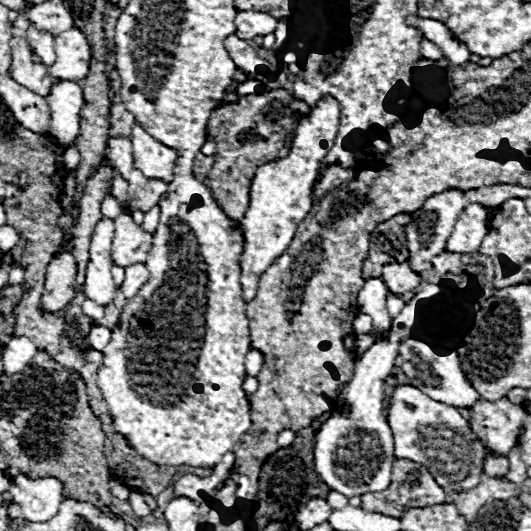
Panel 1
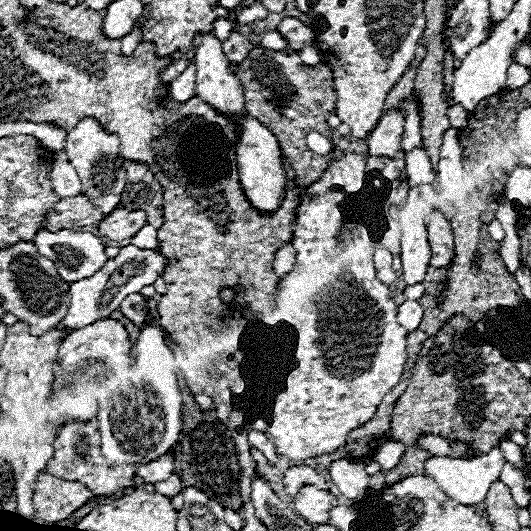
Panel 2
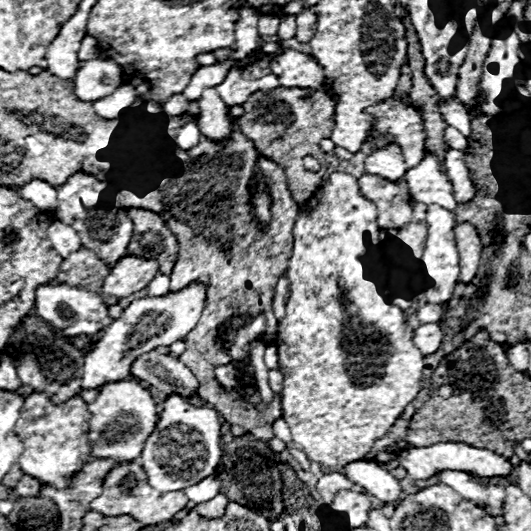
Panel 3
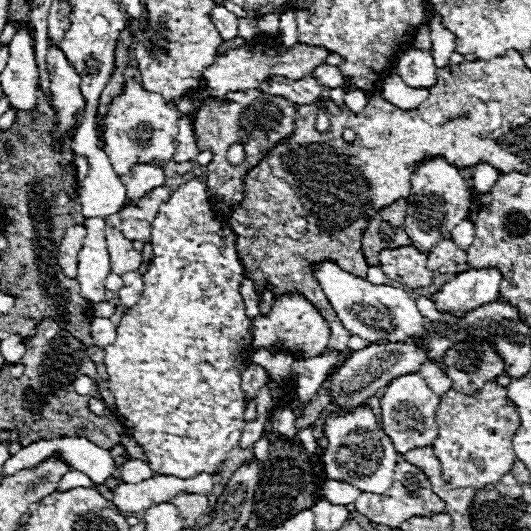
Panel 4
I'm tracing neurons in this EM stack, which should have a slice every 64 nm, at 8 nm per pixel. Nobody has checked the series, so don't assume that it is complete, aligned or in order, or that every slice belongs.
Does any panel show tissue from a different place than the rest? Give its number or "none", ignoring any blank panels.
none

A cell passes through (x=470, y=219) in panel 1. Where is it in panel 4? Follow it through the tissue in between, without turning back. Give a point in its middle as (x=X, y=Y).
(x=463, y=234)

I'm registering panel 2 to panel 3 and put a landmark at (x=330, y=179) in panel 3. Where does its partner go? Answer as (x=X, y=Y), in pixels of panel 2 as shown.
(x=338, y=162)

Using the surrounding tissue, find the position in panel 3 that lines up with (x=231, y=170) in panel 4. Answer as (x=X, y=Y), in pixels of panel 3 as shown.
(x=301, y=161)

